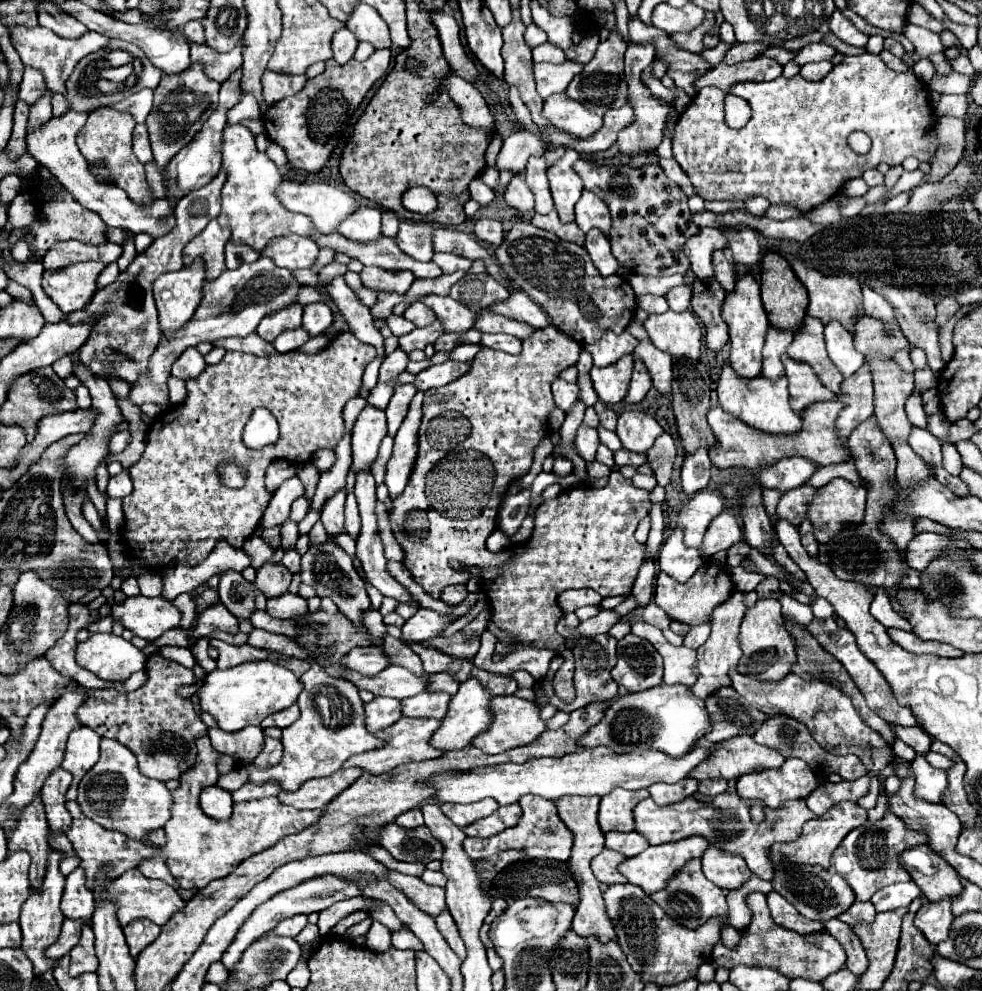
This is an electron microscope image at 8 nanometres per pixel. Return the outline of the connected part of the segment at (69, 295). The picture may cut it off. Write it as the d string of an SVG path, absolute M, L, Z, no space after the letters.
M87 261L63 267L61 271L45 271L43 291L63 313L79 311L95 293L95 281L103 269L103 263Z

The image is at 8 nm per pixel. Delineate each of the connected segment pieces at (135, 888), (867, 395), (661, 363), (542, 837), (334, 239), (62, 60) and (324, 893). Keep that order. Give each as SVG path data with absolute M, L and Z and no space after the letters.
M129 869L111 883L111 899L115 899L117 919L123 927L133 919L151 919L157 925L165 925L171 919L171 915L175 915L185 907L185 901L177 895L173 887L169 887L159 879L147 879L137 869Z
M867 363L843 381L843 395L837 395L837 399L843 403L843 411L835 421L839 439L849 439L849 433L873 415L873 381Z
M631 323L627 327L627 331L635 337L639 337L639 345L635 347L633 355L641 357L643 363L647 365L647 369L653 377L653 387L657 389L657 393L669 393L671 391L671 381L673 381L673 359L665 351L659 351L647 339L647 331L641 325Z
M525 795L519 799L519 805L523 805L523 817L521 821L501 831L499 835L493 835L491 839L479 839L479 837L465 837L463 849L471 859L483 859L493 853L501 853L507 849L519 849L525 851L527 857L543 857L543 859L557 859L557 861L569 861L571 847L573 847L573 835L571 829L559 819L557 807L553 801L537 797L537 795Z
M315 231L315 235L311 235L311 239L319 245L319 247L327 247L333 249L337 253L345 253L351 259L361 261L363 265L375 265L387 271L403 271L409 269L413 271L413 275L417 279L421 277L439 277L443 275L443 271L439 271L439 267L435 267L435 263L427 261L415 261L409 255L403 255L403 251L395 245L395 241L391 237L383 237L375 243L351 243L351 239L343 239L343 235L335 233L319 233Z
M13 27L11 29L11 43L17 49L21 61L29 67L35 67L37 71L43 73L45 77L45 85L51 93L61 93L63 95L63 87L71 75L71 71L75 69L75 65L89 53L99 51L107 45L107 37L99 35L95 31L87 31L87 35L77 37L77 39L63 39L59 35L55 35L53 31L45 29L45 27Z
M319 875L319 879L307 879L307 883L299 883L299 887L291 887L291 891L283 891L279 895L275 895L275 899L267 899L267 903L263 903L263 907L257 907L251 913L251 919L247 919L247 923L243 923L243 931L239 931L239 935L235 935L235 943L231 943L231 947L227 947L227 951L221 957L221 963L227 969L233 969L233 965L241 959L243 951L255 941L259 939L265 931L271 931L277 927L279 921L291 917L291 915L309 915L309 913L321 913L323 909L331 907L337 901L343 899L351 899L359 895L359 887L357 883L347 883L347 879L335 879L335 875Z

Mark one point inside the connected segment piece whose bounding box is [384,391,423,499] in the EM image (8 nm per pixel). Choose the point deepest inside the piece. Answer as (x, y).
(399, 467)

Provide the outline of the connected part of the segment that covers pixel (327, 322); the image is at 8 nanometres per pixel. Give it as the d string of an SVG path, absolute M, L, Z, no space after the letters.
M311 303L303 307L303 327L311 333L311 337L326 333L332 323L332 311L325 303Z

